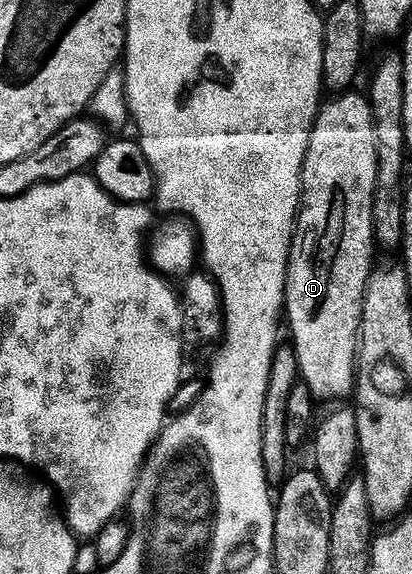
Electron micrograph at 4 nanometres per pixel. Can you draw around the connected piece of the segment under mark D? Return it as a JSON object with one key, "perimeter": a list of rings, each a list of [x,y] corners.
{"perimeter":[[[354,91],[338,92],[328,99],[322,100],[318,110],[315,123],[311,127],[311,135],[307,143],[307,151],[301,168],[301,203],[297,210],[295,224],[293,226],[293,242],[289,245],[289,266],[285,272],[285,303],[283,306],[283,317],[289,320],[289,333],[291,344],[297,356],[297,371],[300,380],[313,393],[314,398],[337,397],[333,399],[345,399],[353,392],[355,384],[355,370],[357,367],[357,334],[361,331],[361,312],[363,311],[363,295],[365,284],[369,281],[369,274],[374,268],[373,249],[373,192],[375,191],[375,171],[377,160],[375,159],[375,127],[373,116],[369,106],[368,96],[364,92]]]}

